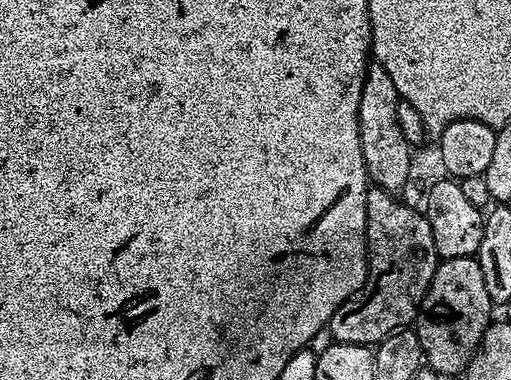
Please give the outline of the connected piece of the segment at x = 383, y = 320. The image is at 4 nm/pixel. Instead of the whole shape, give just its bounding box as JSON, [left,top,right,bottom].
[327,187,438,346]

